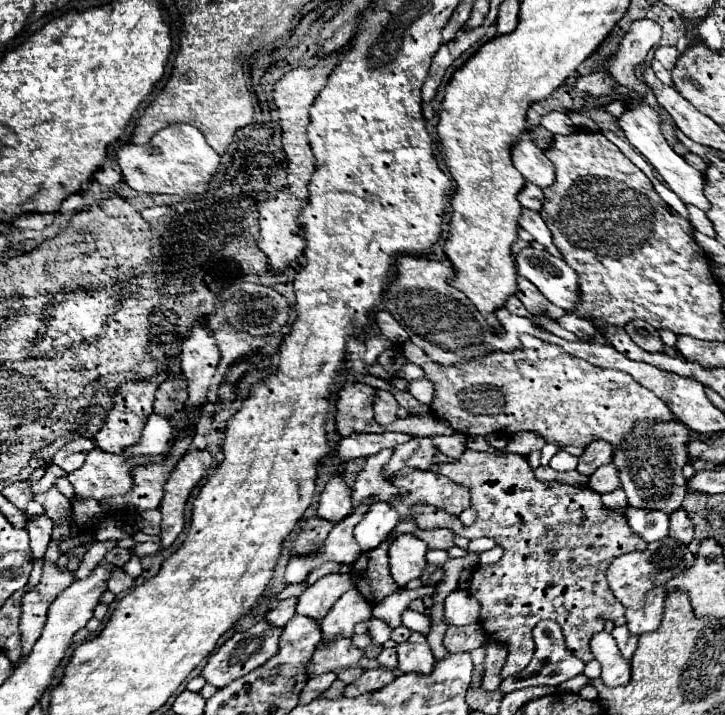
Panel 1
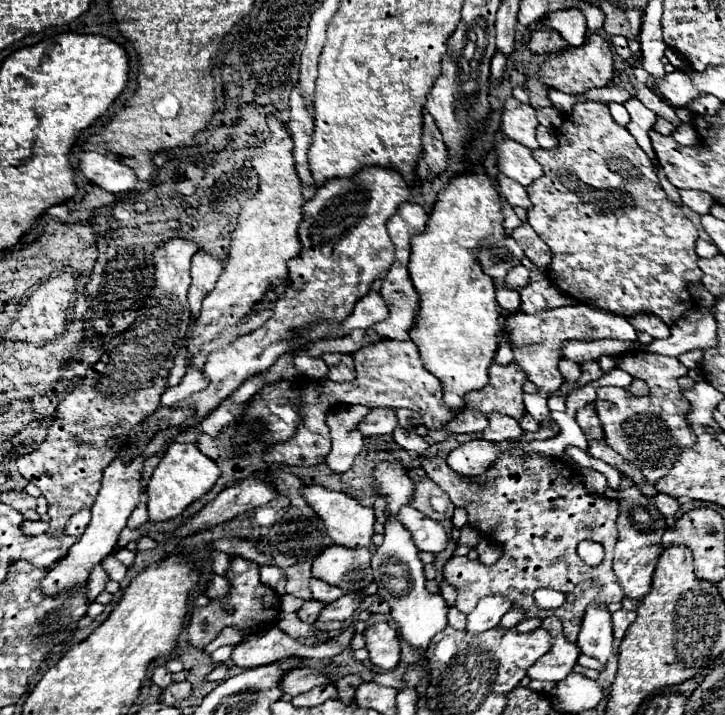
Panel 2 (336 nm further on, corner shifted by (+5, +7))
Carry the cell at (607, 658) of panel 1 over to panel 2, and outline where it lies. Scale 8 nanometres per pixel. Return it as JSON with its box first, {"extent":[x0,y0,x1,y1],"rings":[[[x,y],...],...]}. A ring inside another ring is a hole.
{"extent":[576,605,614,665],"rings":[[[588,605],[576,645],[580,647],[582,653],[596,657],[602,665],[606,665],[608,659],[612,657],[612,641],[614,637],[612,637],[612,621],[608,607]]]}

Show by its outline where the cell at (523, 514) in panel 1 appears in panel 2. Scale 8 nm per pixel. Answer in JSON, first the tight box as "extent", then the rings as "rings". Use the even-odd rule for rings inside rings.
{"extent":[422,455,624,641],"rings":[[[504,455],[480,477],[456,473],[440,457],[424,459],[422,469],[450,495],[456,507],[468,511],[468,525],[480,529],[480,533],[502,547],[502,557],[494,565],[470,561],[468,557],[452,557],[444,565],[444,581],[456,587],[458,597],[454,607],[462,613],[468,615],[482,597],[504,595],[514,605],[524,607],[526,617],[544,619],[554,613],[564,625],[566,639],[576,641],[590,603],[610,605],[624,599],[624,591],[612,571],[612,553],[618,539],[618,503],[608,497],[592,497],[582,485],[582,475],[572,465],[558,457]],[[584,539],[592,539],[604,547],[600,565],[590,567],[578,557],[576,547]],[[594,581],[598,583],[594,585]],[[540,587],[564,593],[566,601],[562,607],[554,611],[540,609],[534,603],[534,591]]]}

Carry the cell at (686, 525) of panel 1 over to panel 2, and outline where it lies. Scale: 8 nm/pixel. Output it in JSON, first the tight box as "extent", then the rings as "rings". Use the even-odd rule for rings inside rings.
{"extent":[654,493,680,515],"rings":[[[658,493],[658,495],[654,497],[654,505],[658,507],[658,511],[660,511],[662,515],[676,515],[678,509],[680,509],[676,497],[664,495],[664,493]]]}

